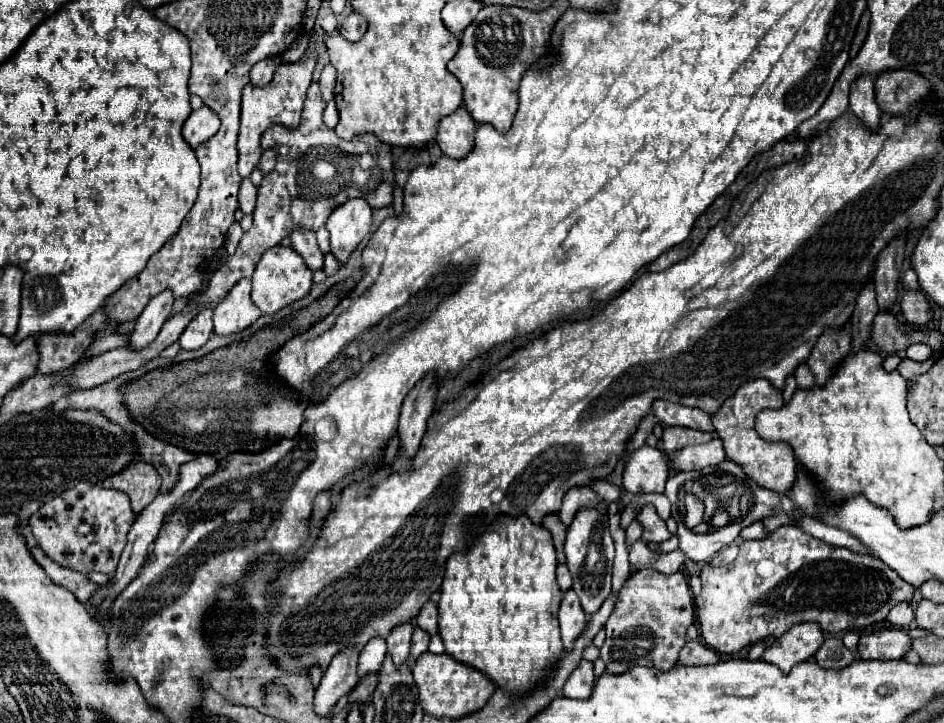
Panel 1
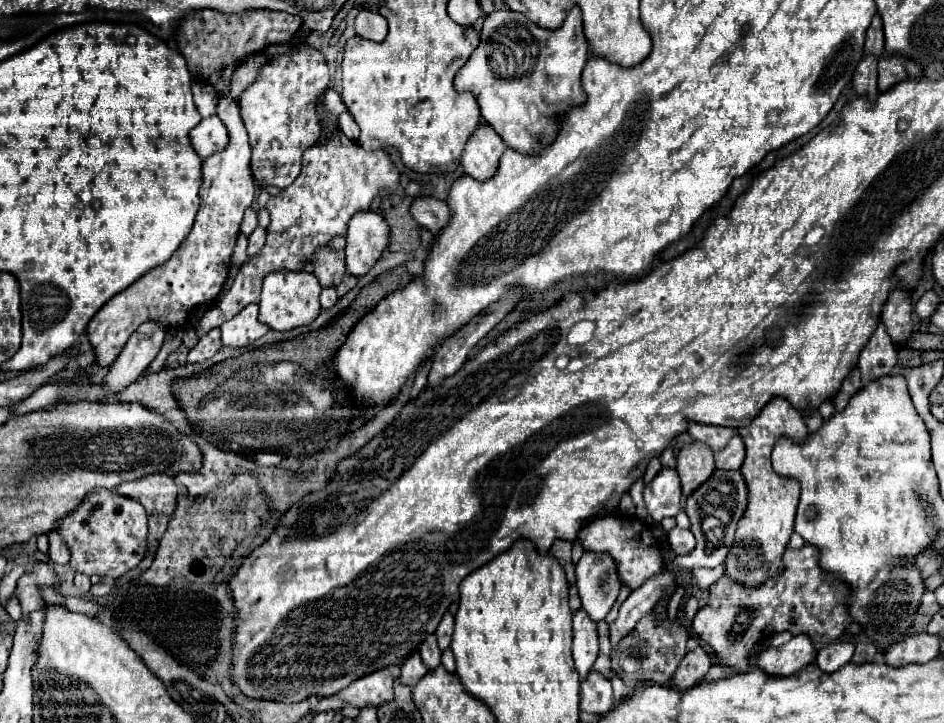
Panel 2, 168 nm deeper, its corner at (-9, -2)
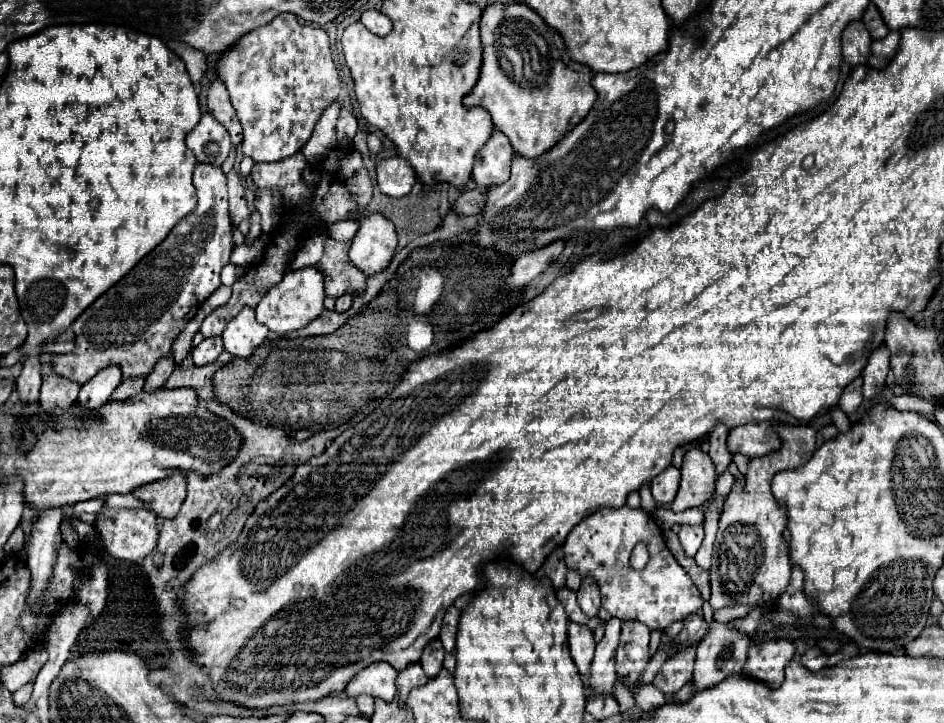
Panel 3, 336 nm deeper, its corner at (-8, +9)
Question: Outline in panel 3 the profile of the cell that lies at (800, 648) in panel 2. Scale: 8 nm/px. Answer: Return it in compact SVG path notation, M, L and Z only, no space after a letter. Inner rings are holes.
M767 640L767 642L755 642L749 648L745 674L757 680L763 680L765 684L779 686L783 682L783 670L785 664L795 656L797 648L791 640Z

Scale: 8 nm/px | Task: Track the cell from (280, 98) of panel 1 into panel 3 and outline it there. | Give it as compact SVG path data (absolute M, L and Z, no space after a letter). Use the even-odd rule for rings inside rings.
M279 14L271 24L251 30L247 36L237 40L217 64L219 78L229 90L231 104L243 126L241 150L255 162L277 162L299 152L311 138L313 126L321 116L327 100L339 96L339 72L331 58L329 36L325 30L315 26L303 26L295 14Z

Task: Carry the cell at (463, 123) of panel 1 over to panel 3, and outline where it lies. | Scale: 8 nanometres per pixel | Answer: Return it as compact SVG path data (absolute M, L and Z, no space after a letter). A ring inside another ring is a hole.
M493 130L491 138L477 152L473 162L473 180L477 182L477 186L489 188L505 182L509 176L509 164L513 154L515 152L507 136L499 130Z

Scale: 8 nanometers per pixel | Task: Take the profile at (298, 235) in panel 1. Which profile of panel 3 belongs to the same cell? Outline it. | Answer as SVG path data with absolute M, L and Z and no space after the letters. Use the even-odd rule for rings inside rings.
M329 238L325 242L325 254L317 264L319 272L325 276L325 292L331 298L339 298L347 292L359 294L365 290L367 276L349 262L347 250L349 244Z

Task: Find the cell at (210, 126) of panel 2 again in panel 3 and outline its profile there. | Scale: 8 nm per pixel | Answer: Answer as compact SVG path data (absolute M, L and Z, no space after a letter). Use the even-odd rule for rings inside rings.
M209 112L201 116L199 124L187 134L185 142L187 148L193 150L193 154L197 156L197 162L211 164L223 164L231 146L227 128L221 122L217 122Z

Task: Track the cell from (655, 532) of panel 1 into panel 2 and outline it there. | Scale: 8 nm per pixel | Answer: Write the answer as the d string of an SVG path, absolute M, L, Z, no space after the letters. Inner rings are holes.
M674 527L674 529L668 533L668 539L670 539L672 551L678 553L678 555L688 555L688 553L696 547L696 539L694 539L692 531L688 531L688 529Z

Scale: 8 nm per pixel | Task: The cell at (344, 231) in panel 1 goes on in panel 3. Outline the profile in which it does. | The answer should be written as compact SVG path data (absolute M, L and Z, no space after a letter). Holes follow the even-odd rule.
M373 212L361 220L357 234L349 248L349 260L367 276L373 276L387 268L395 254L397 234L391 220Z

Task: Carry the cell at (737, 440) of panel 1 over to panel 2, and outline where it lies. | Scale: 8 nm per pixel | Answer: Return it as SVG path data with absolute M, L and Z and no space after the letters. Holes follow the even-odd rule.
M772 399L748 425L742 427L740 437L746 443L746 459L740 467L740 473L748 487L748 507L738 521L734 543L726 555L724 567L728 579L740 583L742 587L758 587L760 583L780 575L780 559L788 547L790 535L794 533L794 517L798 507L800 485L794 479L780 477L774 473L770 463L770 453L778 441L778 437L792 437L794 441L804 441L808 437L808 427L802 415L788 405L786 399Z

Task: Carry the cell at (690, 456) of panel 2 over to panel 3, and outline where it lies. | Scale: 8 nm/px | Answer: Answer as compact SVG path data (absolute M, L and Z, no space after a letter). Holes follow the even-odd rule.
M699 446L687 450L681 466L681 486L671 504L671 510L681 512L705 504L713 492L715 476L717 472L707 452L703 452Z

